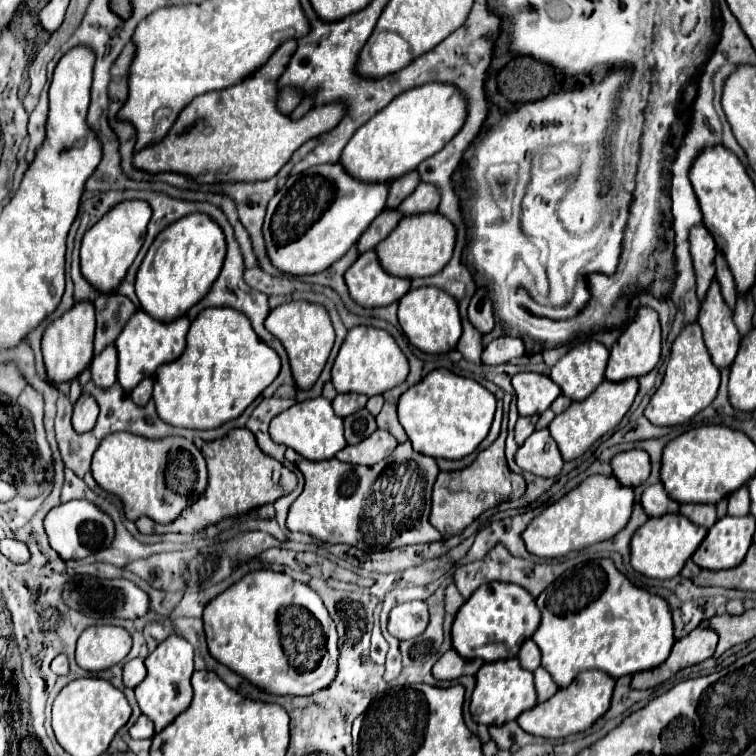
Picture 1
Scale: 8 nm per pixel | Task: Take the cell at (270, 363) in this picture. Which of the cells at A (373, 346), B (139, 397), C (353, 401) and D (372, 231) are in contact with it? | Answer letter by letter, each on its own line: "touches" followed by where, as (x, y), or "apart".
A: apart
B: touches (152, 388)
C: apart
D: apart

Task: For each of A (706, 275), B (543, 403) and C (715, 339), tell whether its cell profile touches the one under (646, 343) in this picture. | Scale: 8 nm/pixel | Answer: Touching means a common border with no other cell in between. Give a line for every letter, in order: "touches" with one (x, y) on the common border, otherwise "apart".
A: apart
B: apart
C: apart

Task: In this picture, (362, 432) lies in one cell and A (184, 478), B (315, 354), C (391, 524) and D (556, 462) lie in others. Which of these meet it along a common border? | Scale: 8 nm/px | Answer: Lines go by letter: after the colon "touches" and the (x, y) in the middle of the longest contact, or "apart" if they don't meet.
A: apart
B: apart
C: apart
D: apart

